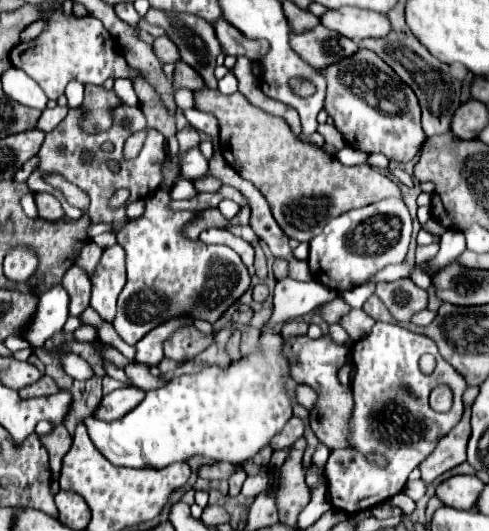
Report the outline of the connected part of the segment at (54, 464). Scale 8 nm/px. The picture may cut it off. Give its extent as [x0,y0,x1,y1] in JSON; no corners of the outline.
[40,424,72,478]

